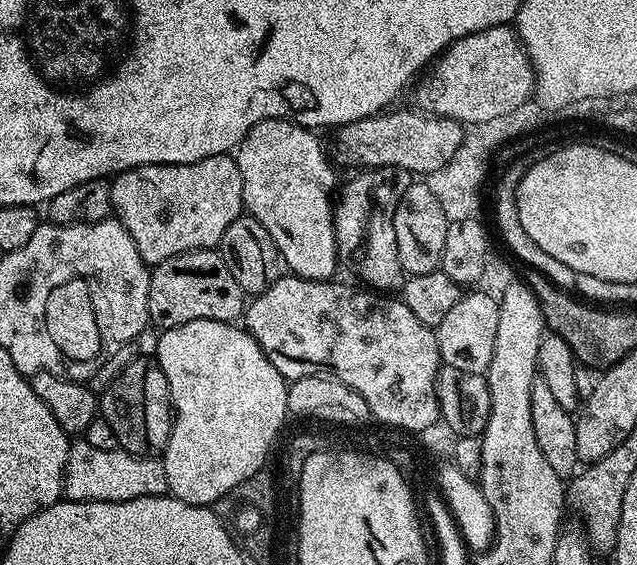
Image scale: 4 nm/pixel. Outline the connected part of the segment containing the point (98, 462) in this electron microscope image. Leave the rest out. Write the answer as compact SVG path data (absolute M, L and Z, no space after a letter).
M86 439L74 442L67 460L67 476L63 479L63 492L69 501L128 501L138 497L161 497L168 492L165 467L154 456L134 457L121 448L101 451L89 447Z

